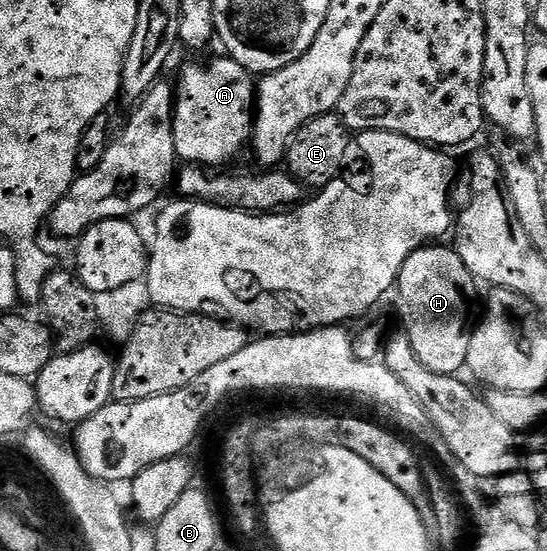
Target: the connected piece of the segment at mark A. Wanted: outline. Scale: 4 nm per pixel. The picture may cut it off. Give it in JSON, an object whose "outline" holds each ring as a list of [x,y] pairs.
{"outline":[[[221,54],[221,57],[218,60],[209,60],[206,64],[189,64],[185,69],[181,72],[181,77],[178,80],[175,80],[175,103],[173,106],[173,137],[175,138],[175,150],[177,151],[178,161],[184,162],[185,164],[199,164],[202,166],[208,166],[214,170],[220,169],[222,166],[229,166],[225,164],[229,164],[233,159],[236,158],[237,155],[240,154],[241,151],[246,151],[247,145],[250,143],[252,134],[253,134],[253,117],[255,115],[255,76],[254,73],[248,72],[246,68],[243,66],[239,66],[239,62],[235,62],[234,60],[229,59],[228,55]]]}

